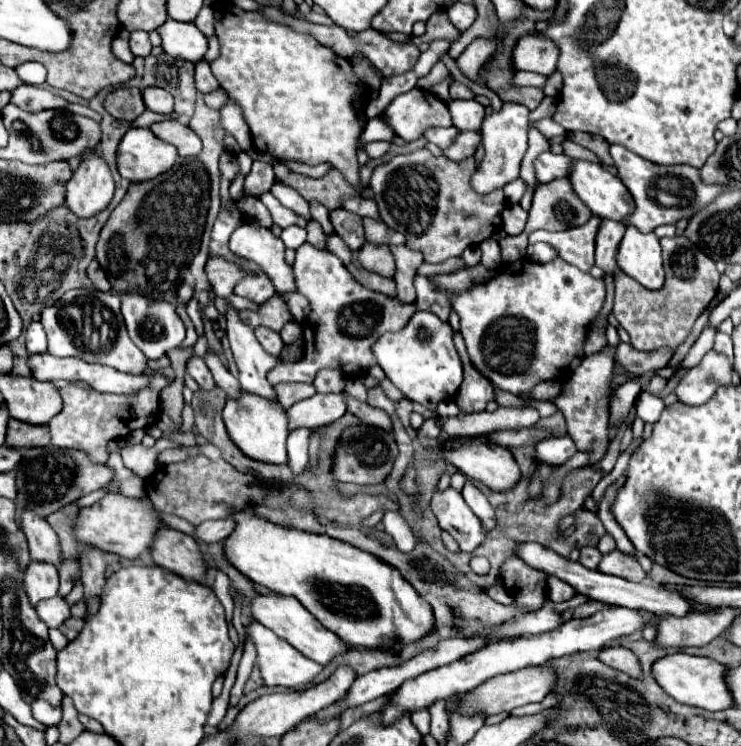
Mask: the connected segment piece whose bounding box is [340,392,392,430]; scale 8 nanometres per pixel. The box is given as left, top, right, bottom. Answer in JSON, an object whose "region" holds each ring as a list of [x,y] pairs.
{"region":[[[340,392],[340,394],[344,396],[350,414],[358,416],[362,422],[366,422],[366,424],[370,424],[370,426],[380,426],[380,428],[384,428],[384,430],[390,430],[390,426],[392,426],[392,424],[390,424],[390,416],[388,416],[384,410],[372,408],[370,404],[360,402],[360,400],[356,400],[354,396],[350,396],[350,394],[346,394],[346,392]]]}

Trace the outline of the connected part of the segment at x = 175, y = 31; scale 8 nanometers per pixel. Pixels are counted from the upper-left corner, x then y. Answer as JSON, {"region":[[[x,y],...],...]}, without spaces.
{"region":[[[170,20],[164,22],[164,26],[158,28],[162,36],[162,48],[172,58],[188,60],[188,62],[200,62],[208,50],[208,38],[196,28],[196,24],[190,22],[176,22]]]}

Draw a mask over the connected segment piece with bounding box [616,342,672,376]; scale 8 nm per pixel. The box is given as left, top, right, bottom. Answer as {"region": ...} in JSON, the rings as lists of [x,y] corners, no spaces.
{"region":[[[626,342],[616,346],[616,362],[632,376],[640,376],[648,370],[660,370],[668,364],[672,352],[638,352]]]}

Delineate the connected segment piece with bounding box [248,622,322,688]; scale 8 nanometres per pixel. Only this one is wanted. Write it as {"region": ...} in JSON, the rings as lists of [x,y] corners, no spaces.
{"region":[[[252,622],[248,632],[256,644],[258,666],[266,686],[302,686],[322,672],[320,664],[302,656],[296,648],[276,638],[272,630],[260,626],[258,622]]]}

